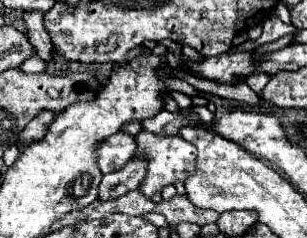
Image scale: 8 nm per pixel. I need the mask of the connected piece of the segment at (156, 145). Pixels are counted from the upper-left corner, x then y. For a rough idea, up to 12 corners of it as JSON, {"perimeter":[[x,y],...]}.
{"perimeter":[[140,131],[136,153],[150,159],[146,197],[194,173],[196,147],[180,135]]}

